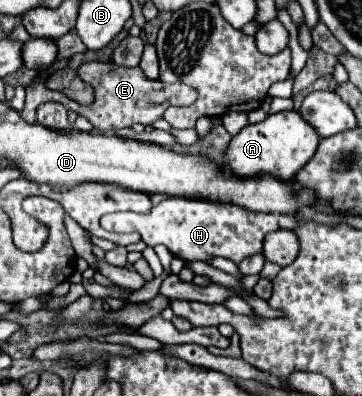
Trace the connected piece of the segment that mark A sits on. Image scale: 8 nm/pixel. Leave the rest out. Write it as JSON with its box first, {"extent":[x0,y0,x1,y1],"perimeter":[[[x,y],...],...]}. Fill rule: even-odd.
{"extent":[226,110,320,180],"perimeter":[[[296,110],[270,114],[264,122],[248,124],[232,138],[226,150],[228,168],[240,176],[272,172],[282,180],[294,178],[298,170],[302,170],[304,164],[310,162],[318,144],[320,144],[320,136],[312,130],[312,126],[308,126],[308,122],[300,118]]]}

